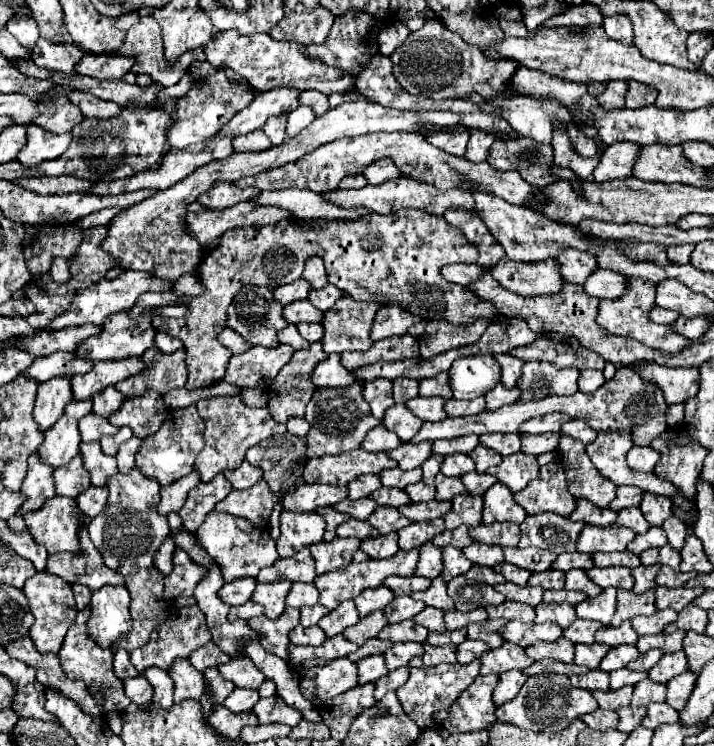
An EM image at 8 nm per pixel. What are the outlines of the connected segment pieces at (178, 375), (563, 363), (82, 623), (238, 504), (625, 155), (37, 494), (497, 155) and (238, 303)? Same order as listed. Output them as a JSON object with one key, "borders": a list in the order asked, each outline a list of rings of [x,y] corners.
{"borders":[[[[149,347],[145,355],[141,355],[143,363],[149,363],[141,373],[127,377],[115,387],[125,395],[143,395],[147,389],[157,393],[167,393],[171,389],[185,387],[187,383],[187,367],[185,367],[185,351],[161,353],[157,347]]],[[[541,333],[533,343],[525,347],[515,347],[511,355],[519,357],[521,361],[547,361],[555,367],[577,367],[579,371],[601,371],[605,367],[605,361],[597,353],[581,347],[577,339],[559,333]]],[[[89,607],[79,611],[75,623],[69,627],[69,631],[65,635],[65,641],[63,641],[63,647],[59,651],[61,667],[63,667],[63,671],[69,679],[83,679],[85,681],[85,685],[89,687],[89,691],[97,699],[97,703],[101,703],[101,707],[105,707],[105,713],[112,710],[123,712],[131,703],[131,699],[125,697],[123,681],[117,679],[115,673],[113,673],[113,653],[111,651],[101,651],[97,647],[97,643],[87,635],[89,613],[91,613]]],[[[261,479],[257,485],[253,485],[253,489],[231,491],[221,503],[217,503],[217,509],[221,509],[223,513],[249,519],[253,525],[267,527],[275,503],[277,493],[273,493],[269,485]]],[[[613,143],[605,149],[605,155],[597,163],[593,177],[595,181],[603,183],[609,179],[627,179],[633,177],[633,165],[637,163],[641,145],[639,143]]],[[[33,453],[29,457],[29,469],[27,469],[27,477],[21,485],[21,493],[27,497],[23,501],[23,505],[19,507],[19,515],[27,515],[31,511],[37,511],[43,507],[43,503],[51,497],[55,497],[55,483],[53,483],[53,469],[45,467],[37,455]]],[[[515,139],[513,143],[495,141],[489,149],[487,161],[497,171],[519,171],[521,177],[535,185],[545,187],[557,179],[549,175],[553,163],[553,149],[543,143],[533,143],[533,139]]],[[[245,285],[235,297],[233,303],[229,305],[229,327],[243,335],[251,345],[263,345],[263,347],[277,347],[277,331],[281,327],[287,327],[283,315],[281,315],[281,303],[273,297],[271,289],[267,287],[257,287],[257,285]]]]}

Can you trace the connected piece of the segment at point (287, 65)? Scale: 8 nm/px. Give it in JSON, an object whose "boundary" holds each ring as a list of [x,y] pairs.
{"boundary":[[[219,31],[215,33],[205,45],[203,51],[207,61],[217,69],[231,69],[243,79],[251,83],[255,91],[269,91],[275,87],[297,87],[297,89],[315,89],[325,95],[331,93],[347,93],[347,89],[355,83],[351,75],[337,71],[335,67],[325,67],[315,59],[305,59],[305,47],[301,43],[291,41],[277,41],[271,39],[269,33],[255,33],[255,35],[239,35],[237,31]]]}

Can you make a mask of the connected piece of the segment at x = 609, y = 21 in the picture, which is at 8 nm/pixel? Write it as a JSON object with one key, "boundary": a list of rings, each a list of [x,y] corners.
{"boundary":[[[611,15],[603,19],[603,29],[613,41],[621,43],[633,43],[633,27],[627,15]]]}

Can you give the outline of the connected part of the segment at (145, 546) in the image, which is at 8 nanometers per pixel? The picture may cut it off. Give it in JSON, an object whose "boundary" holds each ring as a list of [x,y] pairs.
{"boundary":[[[131,469],[127,475],[117,473],[107,481],[109,501],[107,509],[99,513],[89,525],[89,537],[99,549],[105,565],[125,577],[125,587],[131,593],[131,617],[133,629],[125,637],[129,641],[129,651],[143,647],[149,641],[149,635],[155,627],[165,621],[169,613],[167,603],[163,601],[163,575],[153,565],[153,555],[159,545],[169,535],[167,517],[157,515],[159,503],[159,485],[155,479],[145,479],[141,471]]]}

